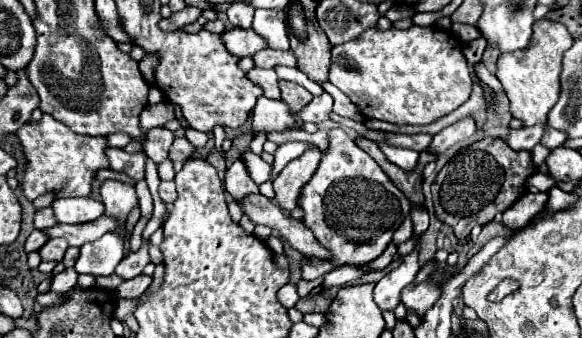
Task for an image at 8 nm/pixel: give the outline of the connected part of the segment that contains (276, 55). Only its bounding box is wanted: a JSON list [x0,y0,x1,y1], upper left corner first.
[253,49,297,69]

